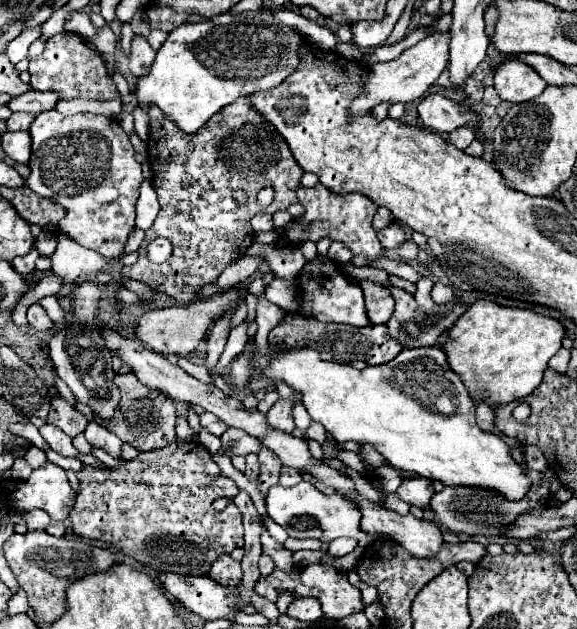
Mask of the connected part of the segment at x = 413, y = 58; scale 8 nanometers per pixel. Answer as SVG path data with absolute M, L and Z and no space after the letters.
M433 32L429 36L425 36L421 42L417 42L415 46L411 46L409 50L401 52L399 58L385 62L385 64L375 64L371 66L371 74L365 86L365 92L353 102L351 106L351 114L361 114L365 110L371 110L373 106L389 100L389 102L411 102L421 98L427 88L441 76L441 72L447 68L449 62L449 42L451 42L451 34L449 32Z

